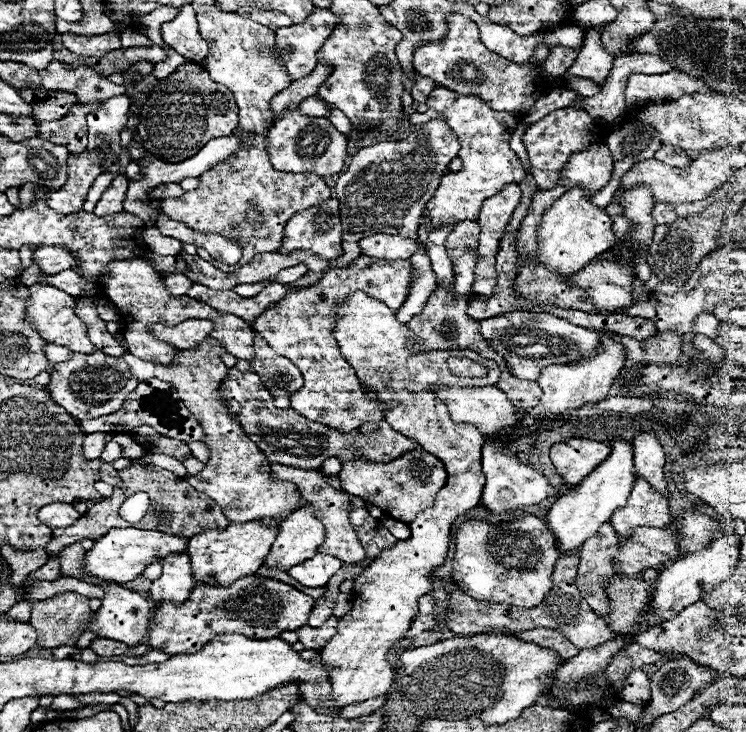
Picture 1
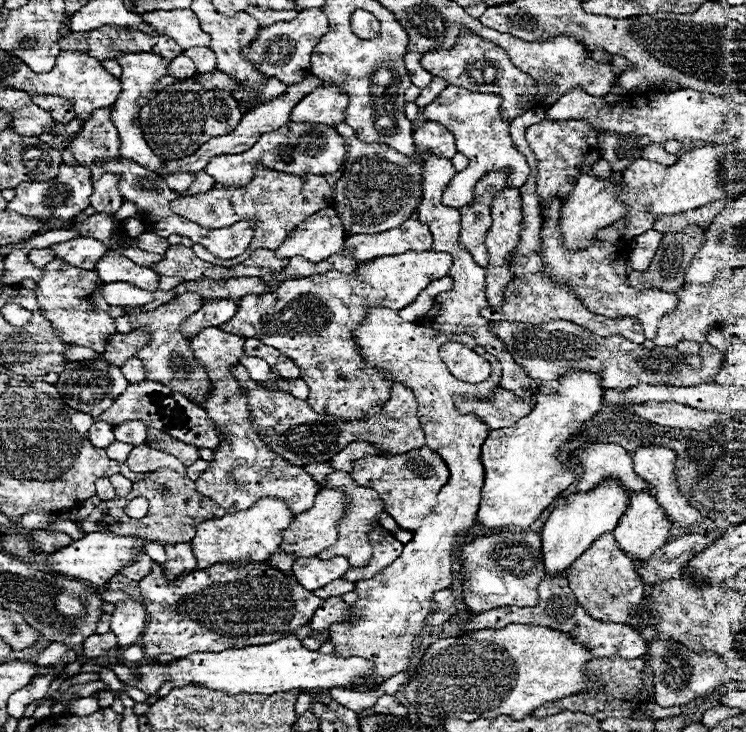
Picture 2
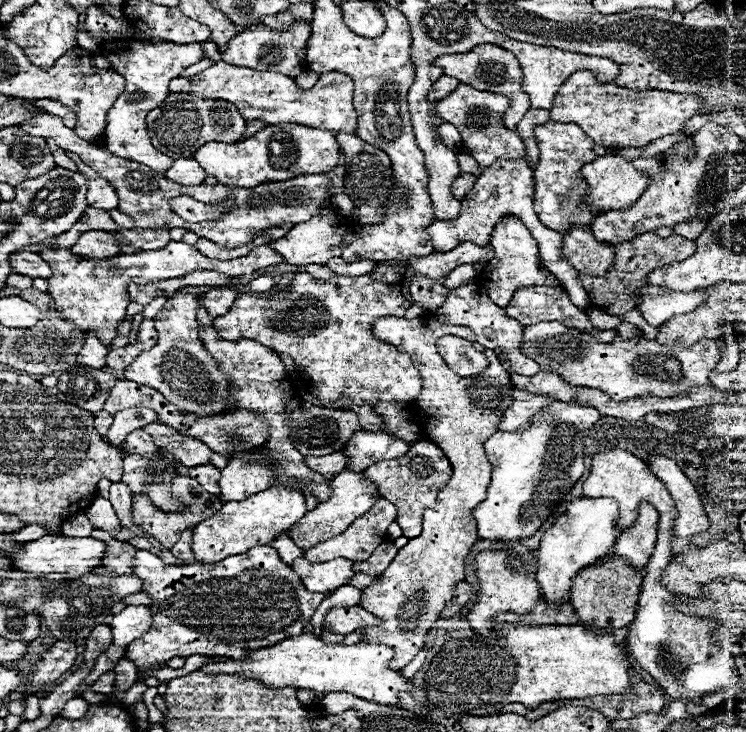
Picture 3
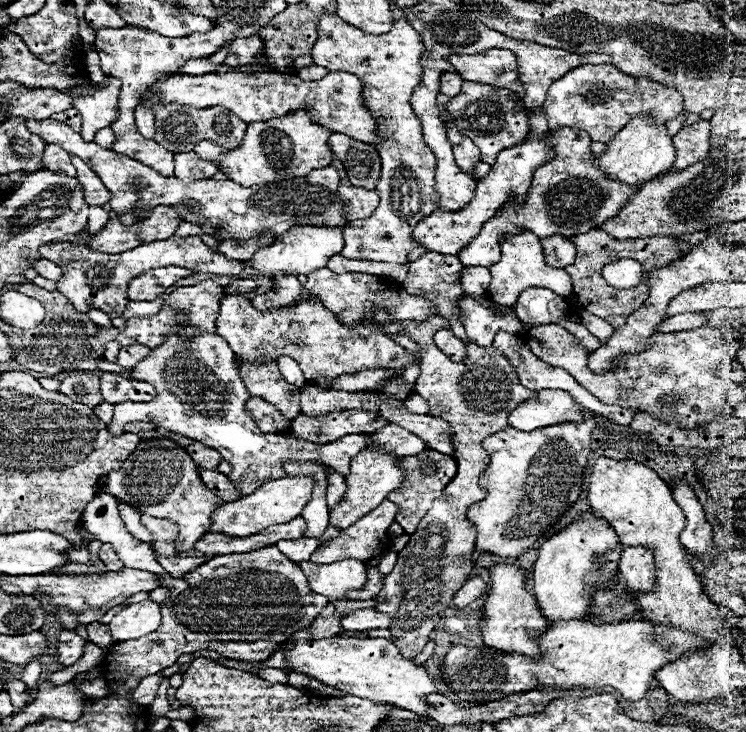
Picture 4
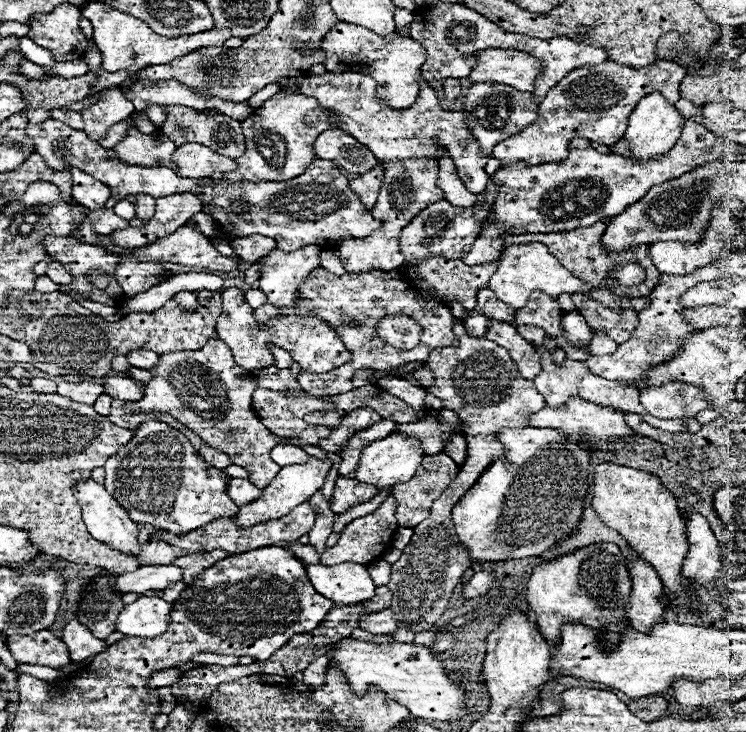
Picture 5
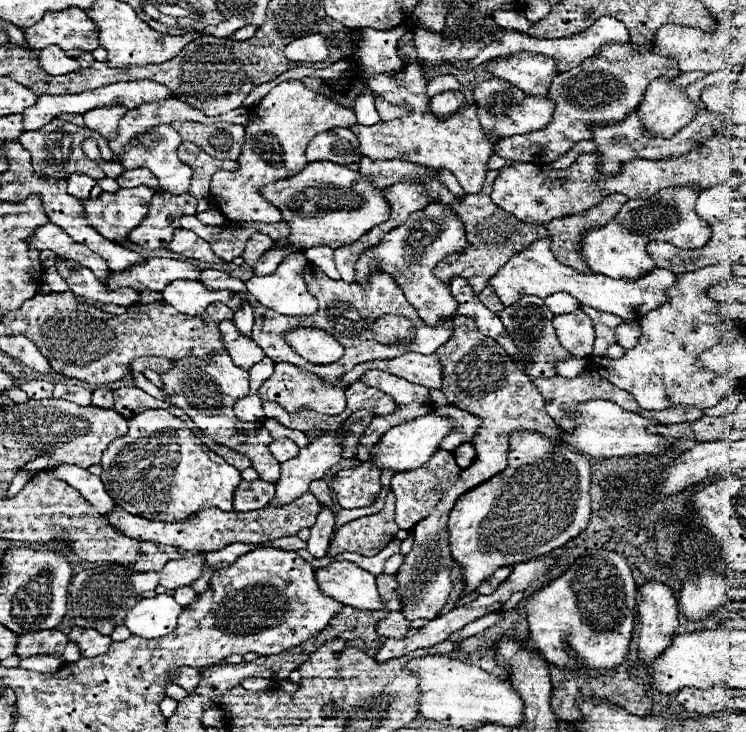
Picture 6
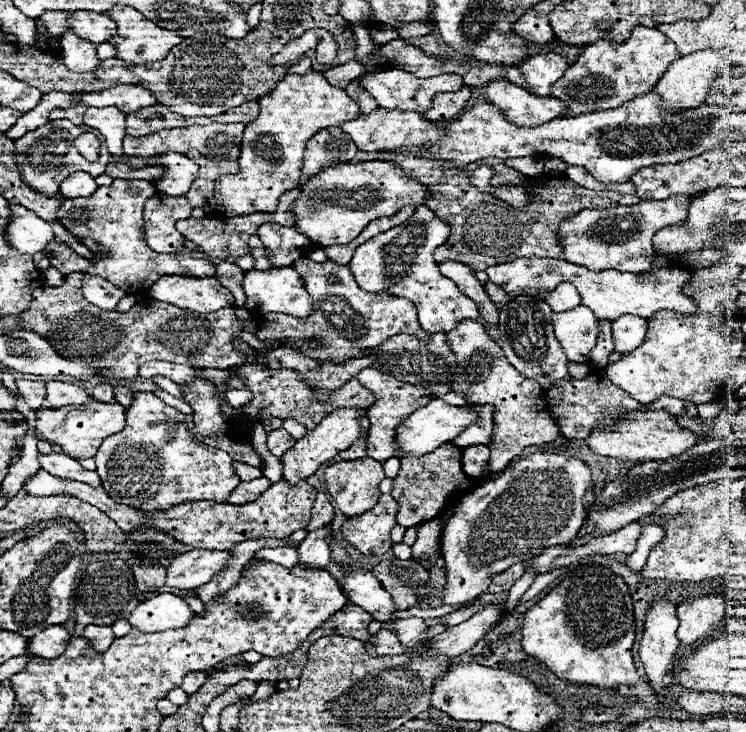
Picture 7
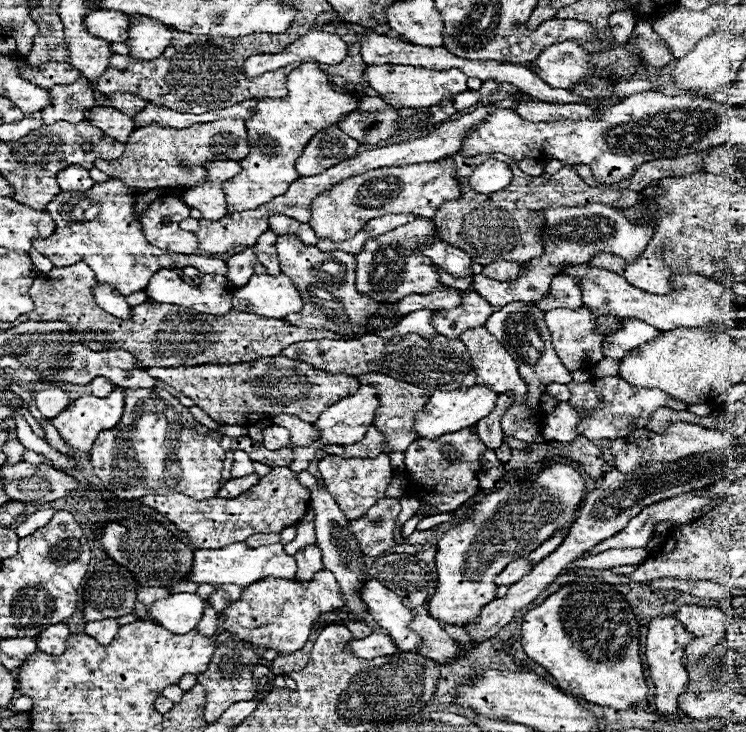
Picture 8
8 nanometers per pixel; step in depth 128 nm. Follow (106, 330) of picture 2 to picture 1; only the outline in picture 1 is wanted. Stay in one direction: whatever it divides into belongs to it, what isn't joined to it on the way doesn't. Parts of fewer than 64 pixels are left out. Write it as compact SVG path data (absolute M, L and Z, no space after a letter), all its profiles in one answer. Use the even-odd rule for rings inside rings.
M38 282L34 286L30 286L30 300L28 300L28 316L32 318L34 330L40 332L40 336L46 342L52 344L60 344L70 348L72 352L84 352L84 354L92 354L96 350L96 346L88 340L88 332L86 332L86 324L76 318L74 308L76 308L78 298L66 294L64 290L58 290L46 282Z

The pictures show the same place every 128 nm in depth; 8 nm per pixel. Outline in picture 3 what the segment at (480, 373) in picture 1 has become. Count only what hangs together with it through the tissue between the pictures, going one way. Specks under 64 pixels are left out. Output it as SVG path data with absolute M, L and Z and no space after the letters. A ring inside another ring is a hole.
M442 336L437 340L438 353L452 370L460 376L472 376L480 374L480 370L486 370L488 362L482 352L474 350L472 344L458 336Z

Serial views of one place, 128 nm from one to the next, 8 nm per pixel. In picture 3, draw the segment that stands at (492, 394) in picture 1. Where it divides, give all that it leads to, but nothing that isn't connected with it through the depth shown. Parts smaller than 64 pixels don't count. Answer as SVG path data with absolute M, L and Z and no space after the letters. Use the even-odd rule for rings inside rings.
M514 390L512 392L512 404L504 412L504 418L500 420L500 430L506 432L518 432L526 430L532 422L532 418L544 408L550 406L554 398L542 396L542 394L530 394L524 390Z

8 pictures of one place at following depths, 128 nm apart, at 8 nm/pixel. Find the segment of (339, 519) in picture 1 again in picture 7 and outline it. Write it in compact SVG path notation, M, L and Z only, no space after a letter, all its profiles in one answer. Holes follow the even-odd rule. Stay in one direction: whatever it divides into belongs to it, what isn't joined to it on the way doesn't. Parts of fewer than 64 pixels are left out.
M380 496L372 510L342 524L342 538L366 556L382 556L392 546L390 530L396 524L396 512L398 502L392 496Z

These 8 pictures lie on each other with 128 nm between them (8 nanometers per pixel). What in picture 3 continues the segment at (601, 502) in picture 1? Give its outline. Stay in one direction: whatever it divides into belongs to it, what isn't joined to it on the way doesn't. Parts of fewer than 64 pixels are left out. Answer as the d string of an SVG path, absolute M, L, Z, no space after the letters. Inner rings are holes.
M572 498L568 504L566 514L562 514L542 536L540 548L538 548L538 572L536 582L542 588L544 600L560 606L564 602L570 602L570 588L572 578L586 566L594 566L596 562L604 560L614 552L616 544L616 530L614 530L614 518L616 518L618 506L614 498Z

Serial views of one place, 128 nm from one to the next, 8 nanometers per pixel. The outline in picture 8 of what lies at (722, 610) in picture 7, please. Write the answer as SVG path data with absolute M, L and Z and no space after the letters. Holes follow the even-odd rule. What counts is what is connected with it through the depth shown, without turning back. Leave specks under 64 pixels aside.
M686 604L674 616L696 638L694 642L686 646L686 658L692 662L698 662L724 638L728 614L724 614L720 608L704 608L704 606Z

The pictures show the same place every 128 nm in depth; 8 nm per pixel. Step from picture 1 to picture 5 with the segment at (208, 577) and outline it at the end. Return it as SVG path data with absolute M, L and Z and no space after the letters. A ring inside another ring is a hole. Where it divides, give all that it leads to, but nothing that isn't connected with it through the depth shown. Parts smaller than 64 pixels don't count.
M310 456L308 462L304 462L304 464L284 466L276 474L276 478L264 488L264 492L258 500L240 508L240 512L234 516L236 522L240 522L240 526L250 526L252 522L264 522L268 518L280 518L282 514L288 514L288 510L292 510L292 506L298 506L300 502L310 500L310 496L322 488L330 466L332 466L330 460L320 460L316 456Z

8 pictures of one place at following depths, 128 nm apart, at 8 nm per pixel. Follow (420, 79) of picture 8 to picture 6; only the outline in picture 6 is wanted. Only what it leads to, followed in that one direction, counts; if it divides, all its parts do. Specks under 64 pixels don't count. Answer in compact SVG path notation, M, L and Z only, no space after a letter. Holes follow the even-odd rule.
M436 76L432 78L428 84L426 84L426 94L432 98L436 94L442 94L442 92L448 92L448 90L464 90L464 86L458 82L456 76ZM376 96L376 110L380 112L380 118L382 120L392 120L392 118L402 118L402 116L408 116L410 110L404 108L404 106L394 106L390 102L386 102L382 96Z

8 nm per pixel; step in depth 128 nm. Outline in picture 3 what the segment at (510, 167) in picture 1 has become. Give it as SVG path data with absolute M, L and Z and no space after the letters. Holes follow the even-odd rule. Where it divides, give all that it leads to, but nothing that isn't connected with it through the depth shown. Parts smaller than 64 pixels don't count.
M458 84L458 88L438 102L436 116L440 116L444 122L450 122L458 128L464 146L472 150L472 156L482 168L488 168L496 158L520 158L526 156L526 146L516 134L516 130L508 130L504 126L504 112L508 110L510 102L502 94L476 90L468 84ZM462 174L462 178L456 178L456 182L452 184L452 192L456 194L456 198L464 198L466 192L472 188L472 182L476 182L476 176L472 174Z

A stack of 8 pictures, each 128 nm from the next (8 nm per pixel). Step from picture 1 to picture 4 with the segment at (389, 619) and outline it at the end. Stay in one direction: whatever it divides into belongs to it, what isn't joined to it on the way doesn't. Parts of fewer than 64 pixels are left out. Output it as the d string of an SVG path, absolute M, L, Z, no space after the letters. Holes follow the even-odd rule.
M432 315L422 322L392 322L388 332L406 332L411 340L420 344L420 378L414 386L416 394L430 402L430 414L436 414L450 422L452 444L456 446L458 472L444 488L442 496L434 500L432 508L420 520L420 526L410 534L410 542L398 552L394 570L386 576L380 596L384 598L376 610L386 612L392 618L392 638L406 658L414 658L430 640L430 632L442 618L442 612L452 604L456 590L468 580L474 560L476 530L466 518L468 506L484 498L484 490L478 486L480 472L488 466L488 452L482 448L482 440L500 430L506 430L508 414L522 402L536 398L536 392L524 388L516 370L504 354L494 346L476 346L466 342L468 356L460 362L452 362L442 350L434 346L433 334L442 328L450 328L448 320Z

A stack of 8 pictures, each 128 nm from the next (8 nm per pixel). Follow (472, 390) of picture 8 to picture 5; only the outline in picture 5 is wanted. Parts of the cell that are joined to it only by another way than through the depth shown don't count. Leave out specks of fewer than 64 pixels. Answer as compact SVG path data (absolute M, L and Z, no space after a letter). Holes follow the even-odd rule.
M394 432L394 434L386 436L386 438L382 438L382 440L372 442L370 446L366 446L362 450L360 464L356 468L356 480L374 484L378 490L392 488L396 482L406 482L408 478L412 478L414 472L418 470L418 466L422 464L424 456L426 454L424 454L424 448L418 442L418 438L410 438L410 436Z

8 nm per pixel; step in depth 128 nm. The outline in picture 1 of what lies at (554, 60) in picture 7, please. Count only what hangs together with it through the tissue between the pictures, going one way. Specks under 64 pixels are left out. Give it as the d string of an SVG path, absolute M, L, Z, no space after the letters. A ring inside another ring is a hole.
M450 14L446 18L448 34L442 42L422 44L414 50L414 68L420 76L432 78L438 86L456 90L460 94L476 94L486 98L498 112L510 112L514 116L528 114L528 110L542 96L544 80L530 66L514 64L496 52L488 50L482 40L476 22L462 14Z

